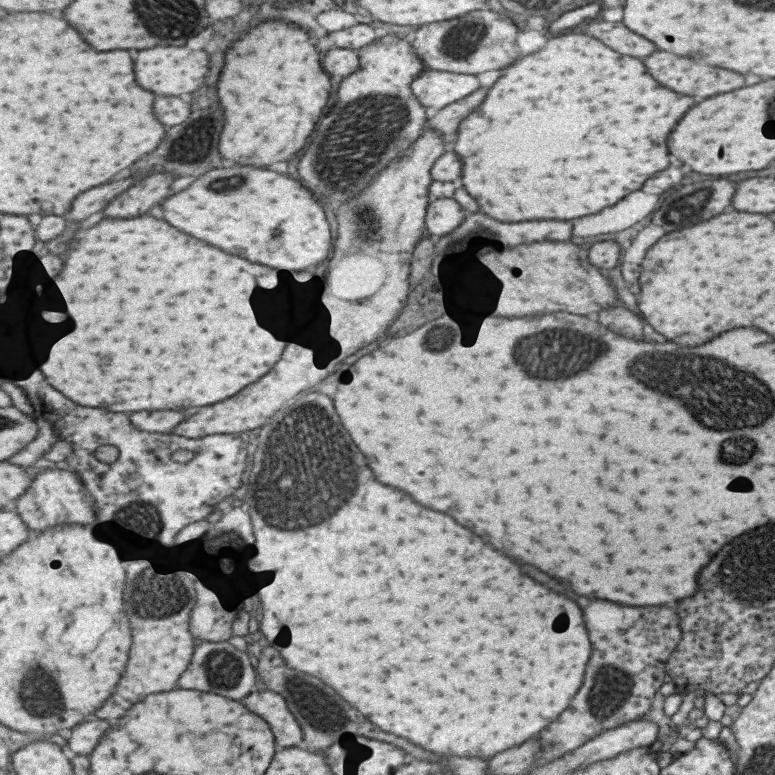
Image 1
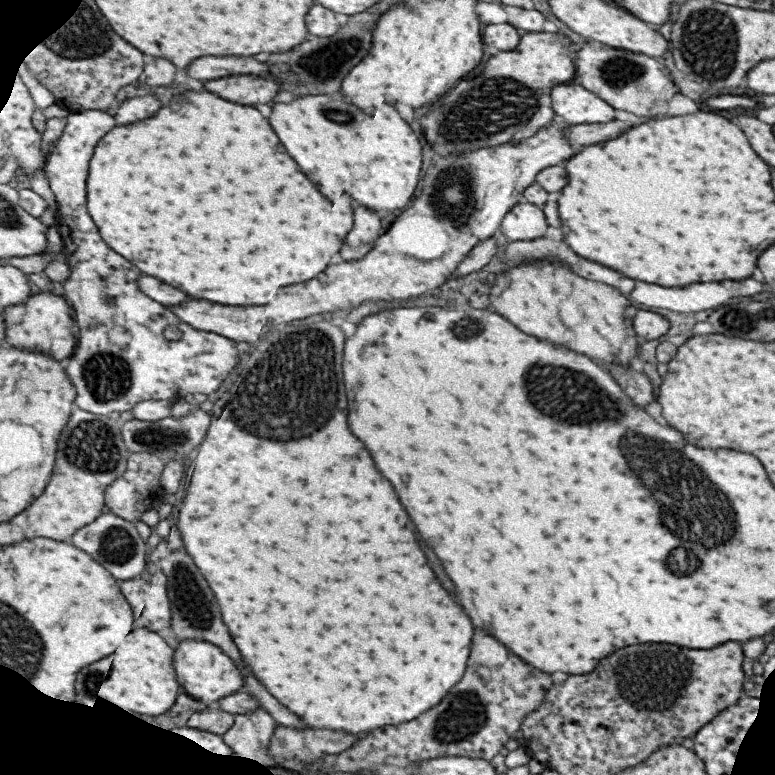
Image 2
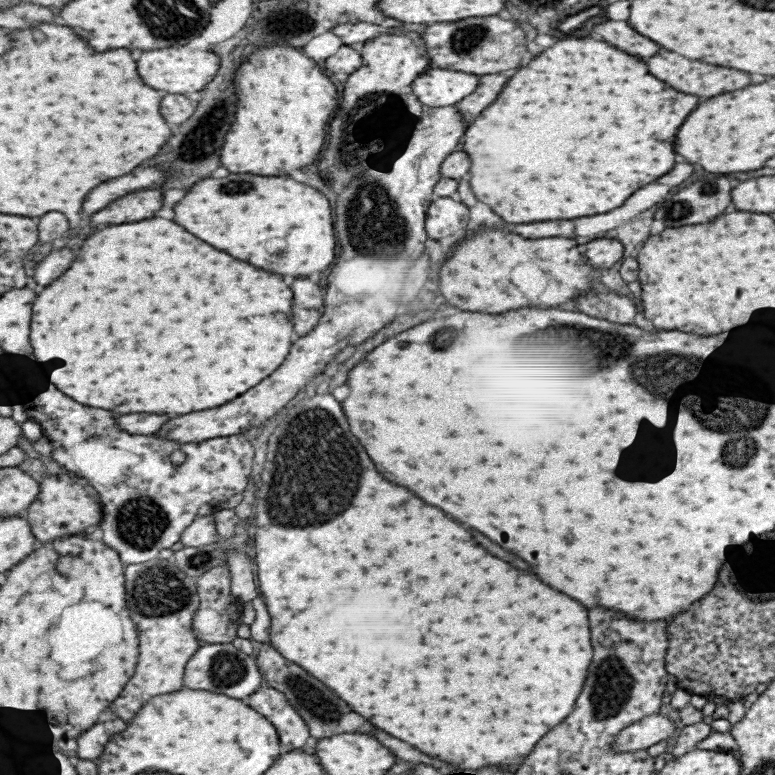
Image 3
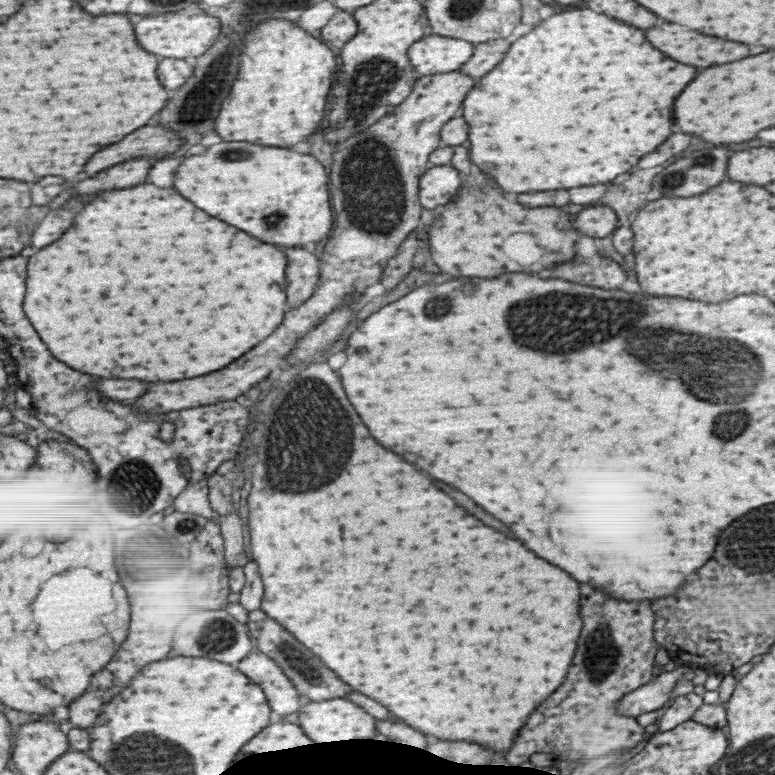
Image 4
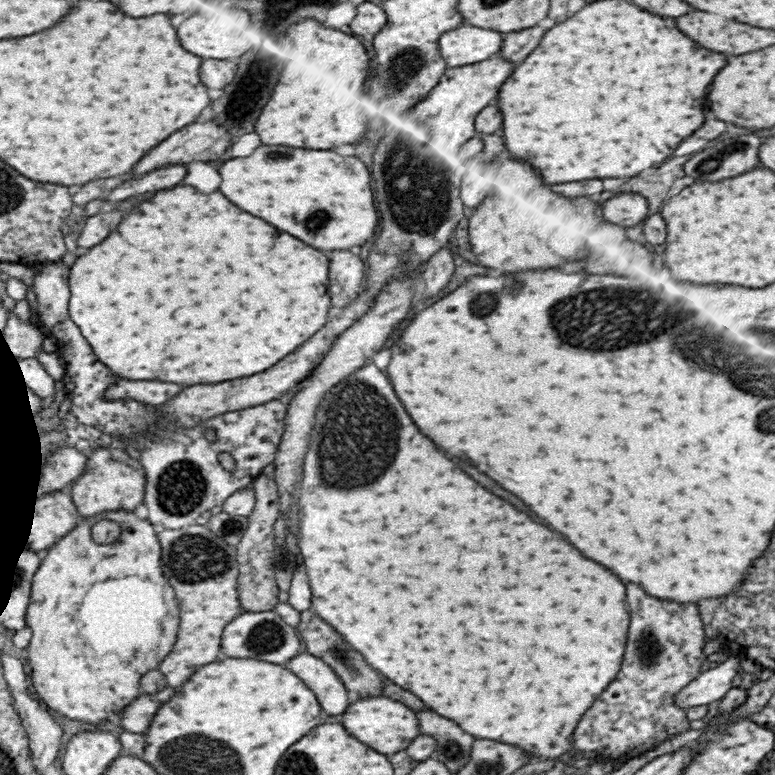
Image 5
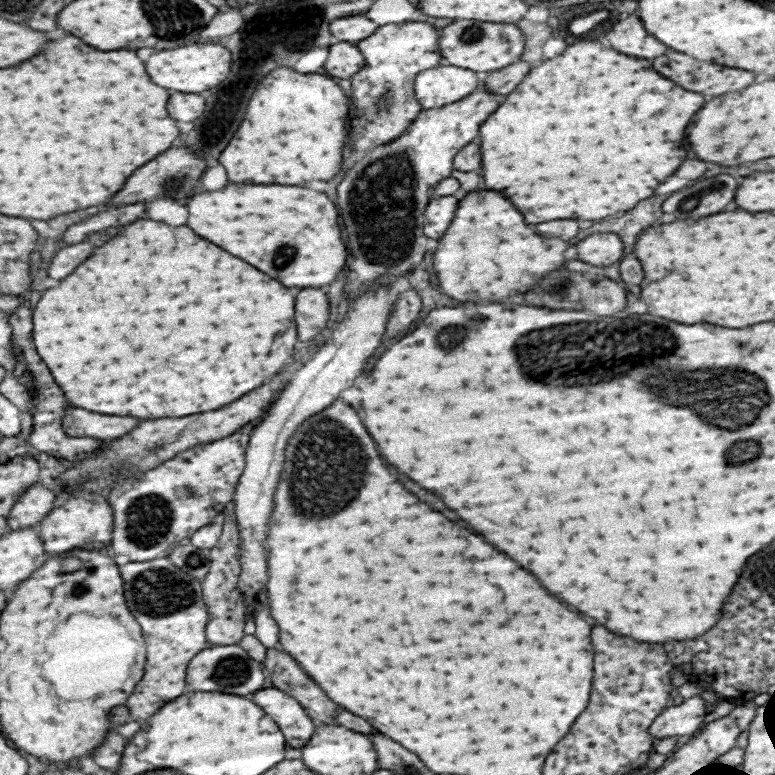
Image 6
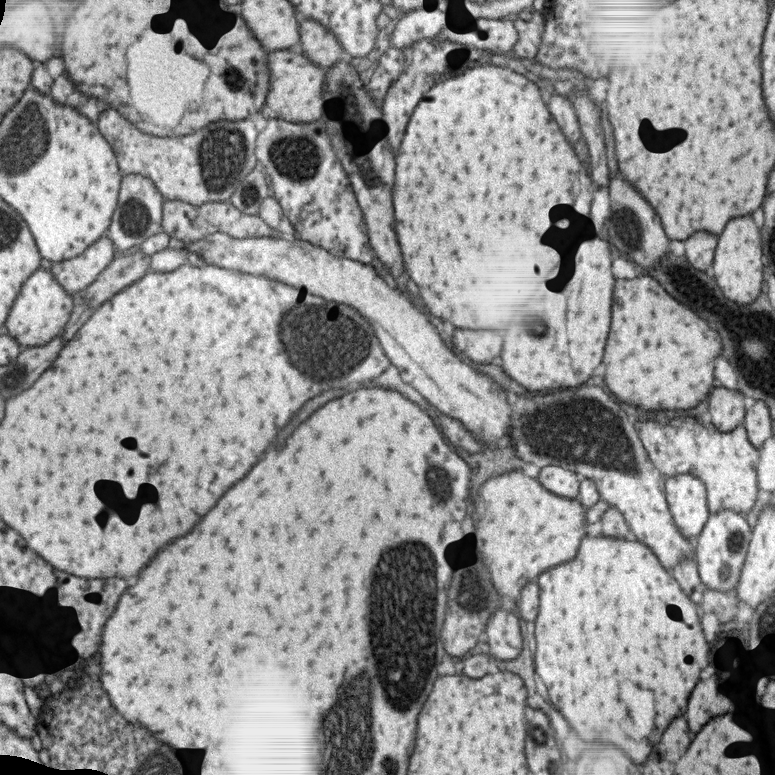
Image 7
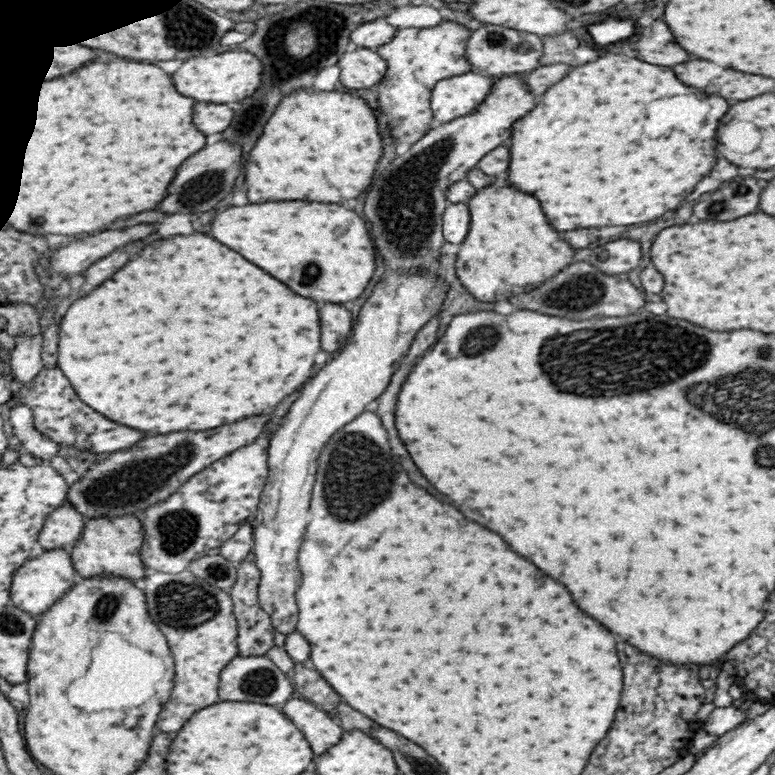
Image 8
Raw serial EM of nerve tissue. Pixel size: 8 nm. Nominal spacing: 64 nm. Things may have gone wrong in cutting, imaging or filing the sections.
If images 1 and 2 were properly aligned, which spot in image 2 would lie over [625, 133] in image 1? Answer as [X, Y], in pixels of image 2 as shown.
[723, 227]

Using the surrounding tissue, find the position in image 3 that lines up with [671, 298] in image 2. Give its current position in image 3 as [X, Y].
[611, 220]

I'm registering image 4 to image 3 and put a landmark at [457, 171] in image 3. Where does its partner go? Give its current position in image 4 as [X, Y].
[451, 140]

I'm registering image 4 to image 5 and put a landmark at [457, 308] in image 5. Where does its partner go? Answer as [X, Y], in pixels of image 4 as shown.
[414, 310]

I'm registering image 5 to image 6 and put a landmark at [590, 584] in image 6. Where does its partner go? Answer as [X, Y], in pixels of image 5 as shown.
[626, 550]

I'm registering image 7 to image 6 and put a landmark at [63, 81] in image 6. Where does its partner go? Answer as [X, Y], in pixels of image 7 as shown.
[742, 129]

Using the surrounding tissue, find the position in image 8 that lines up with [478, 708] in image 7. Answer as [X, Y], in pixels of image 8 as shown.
[693, 273]

